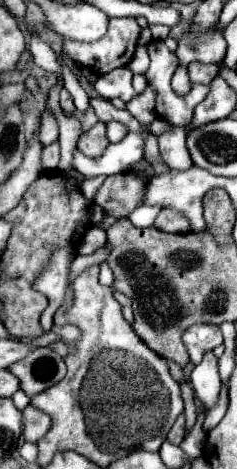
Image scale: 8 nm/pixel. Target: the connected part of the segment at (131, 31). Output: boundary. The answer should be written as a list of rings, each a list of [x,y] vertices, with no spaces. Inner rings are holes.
[[[111,18],[109,30],[103,38],[97,42],[63,40],[63,52],[91,72],[107,74],[131,62],[139,32],[141,28],[135,18]]]

